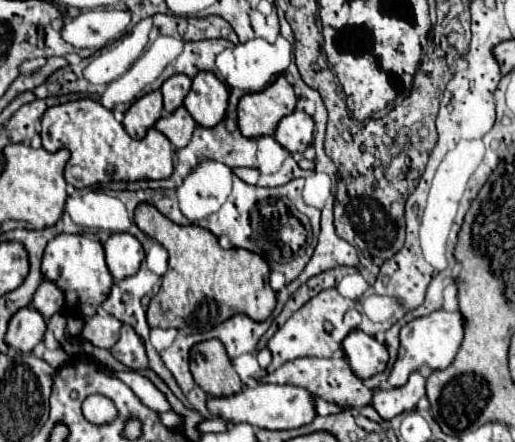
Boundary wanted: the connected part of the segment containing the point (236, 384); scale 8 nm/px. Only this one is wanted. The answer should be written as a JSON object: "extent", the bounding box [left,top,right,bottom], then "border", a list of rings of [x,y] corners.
{"extent":[190,340,242,398],"border":[[[206,340],[192,348],[190,372],[196,384],[212,398],[232,396],[242,390],[240,376],[220,340]]]}

